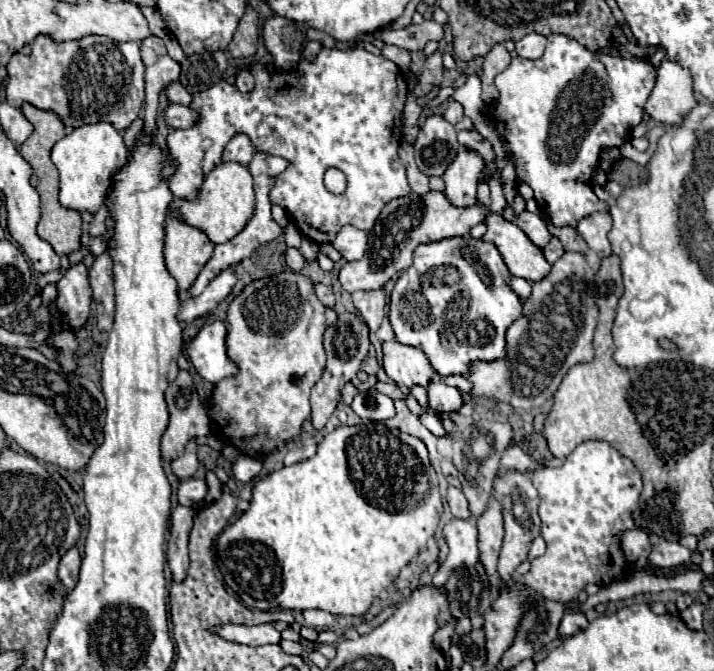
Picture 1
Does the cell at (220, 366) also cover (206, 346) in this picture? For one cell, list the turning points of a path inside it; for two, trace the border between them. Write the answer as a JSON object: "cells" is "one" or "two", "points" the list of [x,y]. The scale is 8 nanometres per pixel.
{"cells":"one","points":[[210,356]]}

